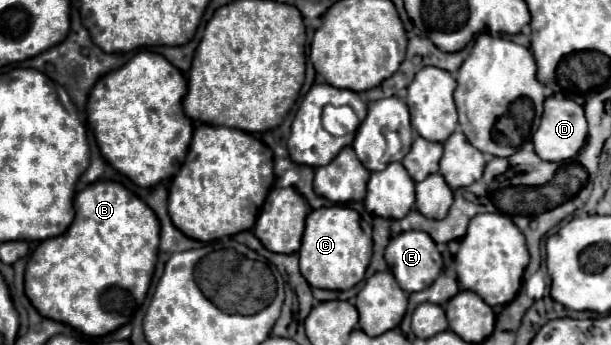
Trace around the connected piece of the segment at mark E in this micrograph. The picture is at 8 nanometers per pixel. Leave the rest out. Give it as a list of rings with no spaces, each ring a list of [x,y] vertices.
[[[401,232],[385,248],[385,262],[405,292],[425,290],[441,274],[433,260],[435,242],[427,232]]]

